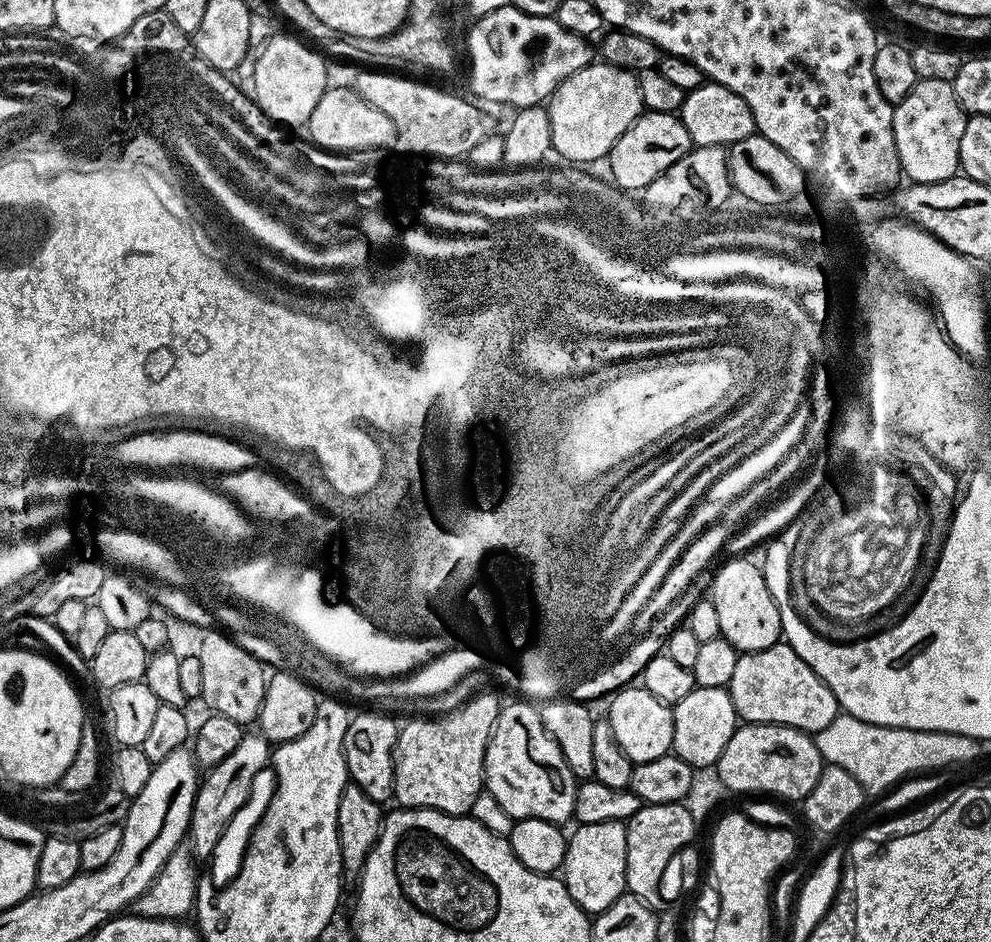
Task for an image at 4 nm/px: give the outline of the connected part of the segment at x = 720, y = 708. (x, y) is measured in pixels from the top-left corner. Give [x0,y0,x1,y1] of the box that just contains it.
[672,688,738,770]

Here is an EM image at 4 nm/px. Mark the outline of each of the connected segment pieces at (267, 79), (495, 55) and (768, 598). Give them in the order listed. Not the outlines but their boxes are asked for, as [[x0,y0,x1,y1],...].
[[250,34,330,126],[468,6,594,110],[710,558,782,654]]

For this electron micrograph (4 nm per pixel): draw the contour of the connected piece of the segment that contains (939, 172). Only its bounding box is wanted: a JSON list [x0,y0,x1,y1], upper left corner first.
[892,79,966,184]

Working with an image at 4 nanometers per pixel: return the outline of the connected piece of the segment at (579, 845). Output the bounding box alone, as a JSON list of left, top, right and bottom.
[562,821,626,914]

